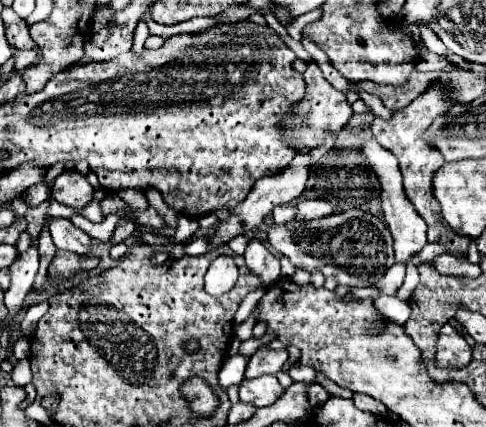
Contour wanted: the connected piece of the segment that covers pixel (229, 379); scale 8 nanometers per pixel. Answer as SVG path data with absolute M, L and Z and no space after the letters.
M231 355L227 359L227 363L221 367L219 371L219 385L223 389L231 387L231 385L239 385L245 377L245 369L247 369L247 363L249 363L249 357L247 355Z

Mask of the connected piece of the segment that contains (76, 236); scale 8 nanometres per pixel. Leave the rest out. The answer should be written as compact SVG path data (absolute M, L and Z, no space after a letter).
M55 219L47 227L51 231L51 237L53 237L53 243L57 249L67 249L77 255L91 255L93 253L91 251L91 247L93 247L91 237L87 233L83 233L81 229L73 227L67 219Z

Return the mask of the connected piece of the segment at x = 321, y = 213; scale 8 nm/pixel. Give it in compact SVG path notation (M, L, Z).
M307 199L307 201L301 201L297 203L297 219L301 221L309 221L309 219L321 219L321 217L327 217L327 215L333 215L337 213L337 207L325 199Z

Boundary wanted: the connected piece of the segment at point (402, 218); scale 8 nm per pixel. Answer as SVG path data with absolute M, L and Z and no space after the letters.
M375 139L365 141L363 153L369 159L369 171L381 181L381 203L385 213L385 223L393 235L393 249L395 249L395 263L407 263L413 255L417 255L427 245L427 225L415 213L413 205L407 203L407 195L403 191L403 179L399 171L399 163L391 151L385 151Z

